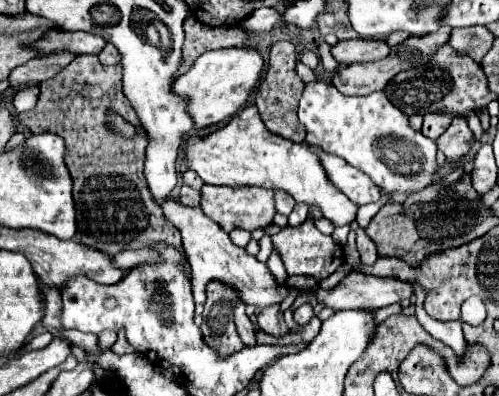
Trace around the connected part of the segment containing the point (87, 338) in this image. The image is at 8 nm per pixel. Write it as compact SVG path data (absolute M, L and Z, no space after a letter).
M64 331L64 335L68 335L68 339L72 343L76 343L78 347L82 347L84 351L92 351L96 353L96 335L92 333L80 333L80 331Z

